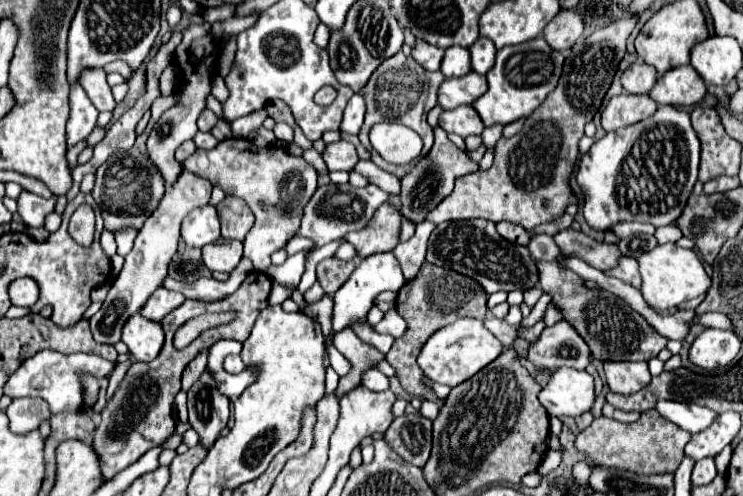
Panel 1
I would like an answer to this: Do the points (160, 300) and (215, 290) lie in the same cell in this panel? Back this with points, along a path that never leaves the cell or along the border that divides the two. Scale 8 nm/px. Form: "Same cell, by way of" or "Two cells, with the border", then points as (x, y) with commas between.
Two cells, with the border (163, 285), (163, 287), (166, 287), (167, 289), (173, 291), (180, 291), (187, 299)

